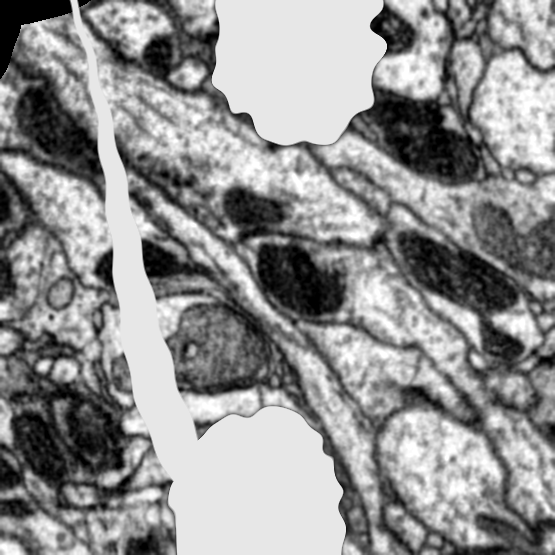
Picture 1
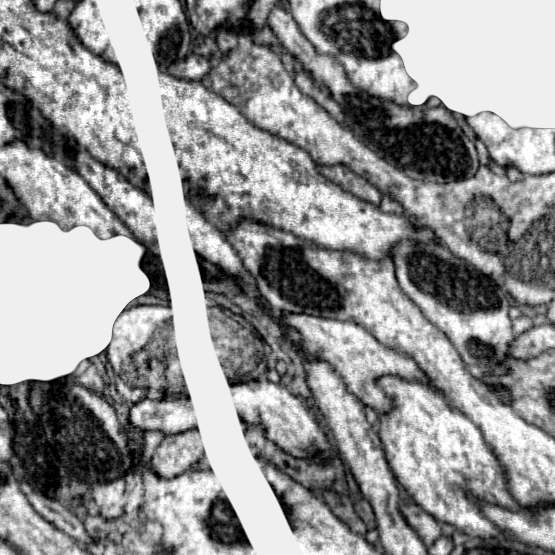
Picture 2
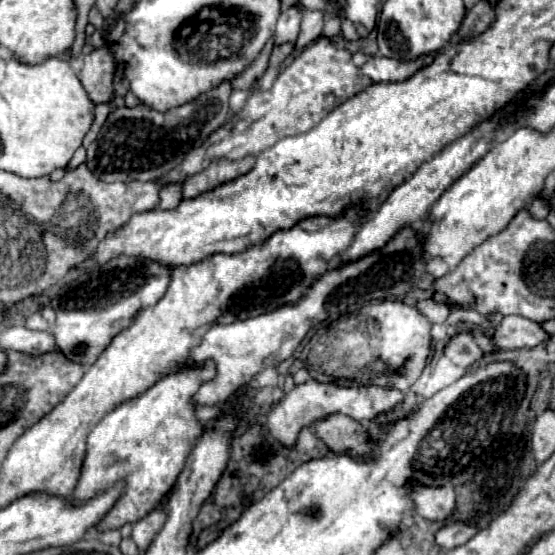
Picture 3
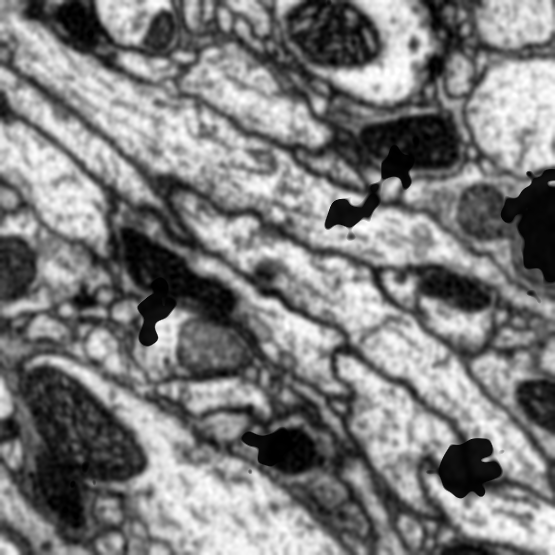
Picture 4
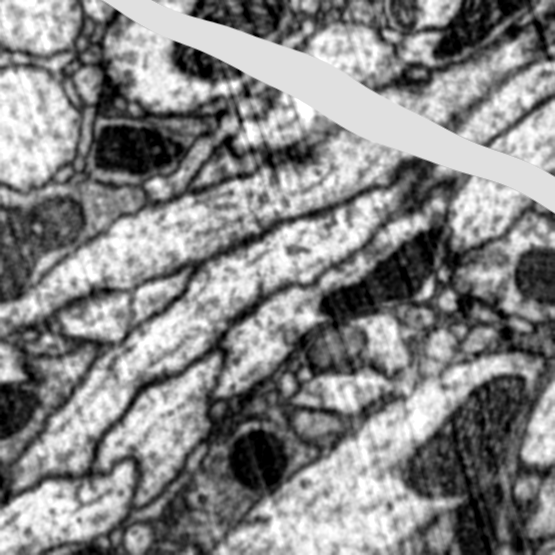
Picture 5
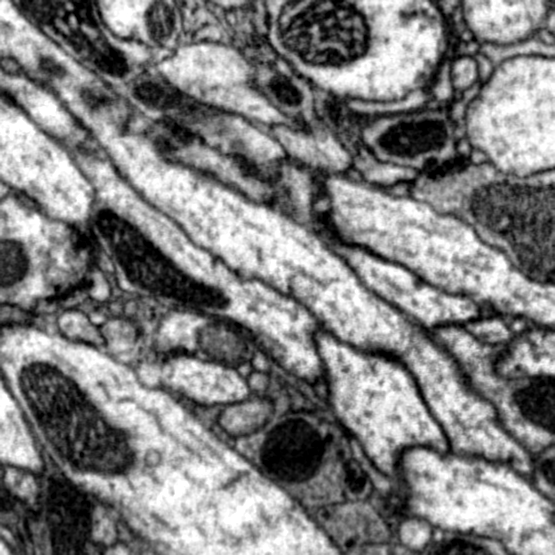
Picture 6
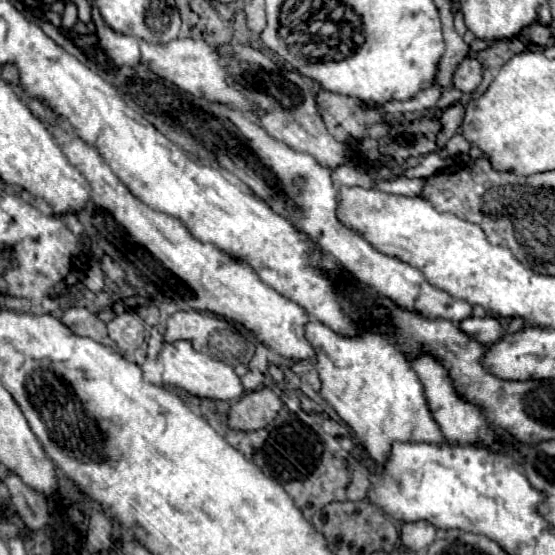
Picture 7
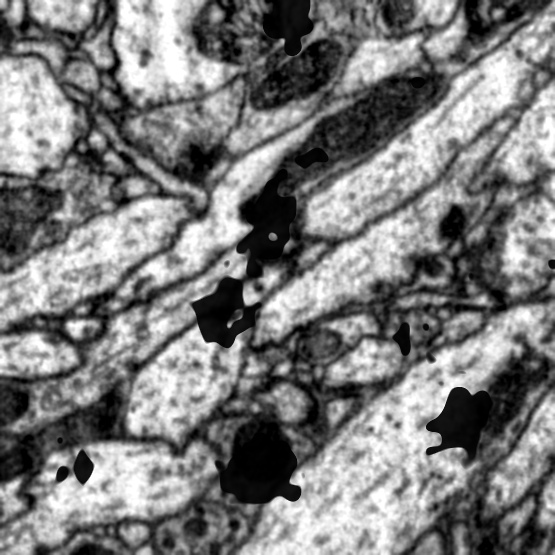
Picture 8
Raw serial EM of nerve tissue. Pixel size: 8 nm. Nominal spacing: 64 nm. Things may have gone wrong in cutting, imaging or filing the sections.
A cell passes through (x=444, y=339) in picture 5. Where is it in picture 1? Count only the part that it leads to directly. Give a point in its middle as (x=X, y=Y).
(x=67, y=370)

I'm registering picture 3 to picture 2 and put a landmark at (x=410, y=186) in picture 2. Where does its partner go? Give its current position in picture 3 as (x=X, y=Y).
(x=150, y=188)

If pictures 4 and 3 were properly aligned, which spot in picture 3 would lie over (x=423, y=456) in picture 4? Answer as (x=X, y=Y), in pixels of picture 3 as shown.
(x=131, y=456)

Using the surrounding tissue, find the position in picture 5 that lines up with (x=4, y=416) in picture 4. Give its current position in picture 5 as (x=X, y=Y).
(x=541, y=432)

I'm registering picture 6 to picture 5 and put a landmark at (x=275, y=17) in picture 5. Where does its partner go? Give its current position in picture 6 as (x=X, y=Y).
(x=289, y=35)

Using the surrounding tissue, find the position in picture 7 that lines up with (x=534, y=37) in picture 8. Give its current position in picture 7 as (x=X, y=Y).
(x=20, y=37)

